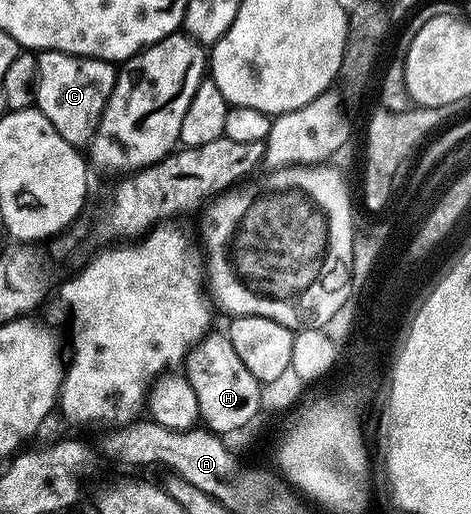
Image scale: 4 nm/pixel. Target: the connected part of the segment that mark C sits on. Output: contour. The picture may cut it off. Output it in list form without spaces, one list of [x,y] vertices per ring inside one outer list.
[[[47,49],[37,53],[37,99],[36,108],[40,109],[47,119],[51,119],[51,127],[67,139],[67,143],[85,147],[96,135],[104,108],[107,107],[113,84],[117,81],[117,69],[110,62],[99,61],[95,57],[74,57],[72,53],[60,53]]]

